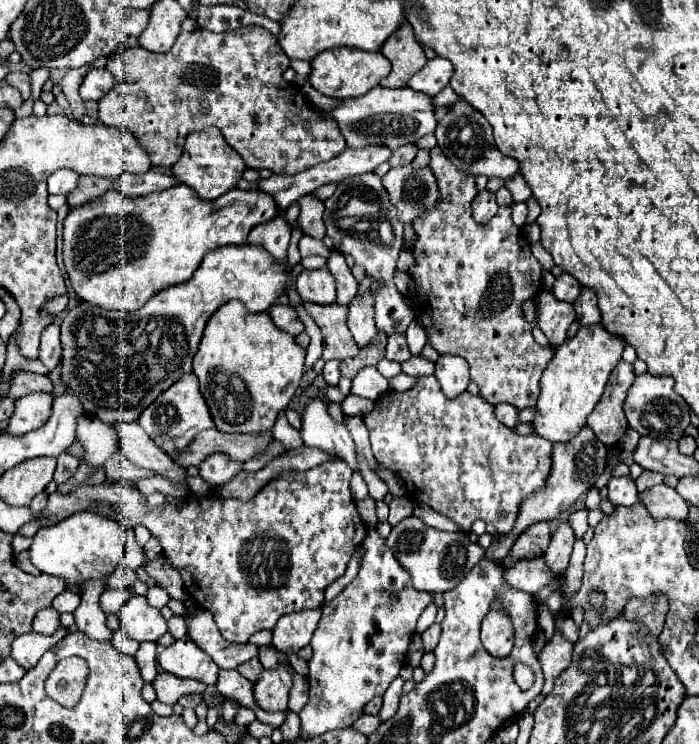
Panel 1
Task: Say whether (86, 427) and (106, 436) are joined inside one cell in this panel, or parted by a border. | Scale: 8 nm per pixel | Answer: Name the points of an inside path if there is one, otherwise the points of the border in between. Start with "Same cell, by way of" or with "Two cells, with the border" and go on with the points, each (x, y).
Same cell, by way of (94, 436)

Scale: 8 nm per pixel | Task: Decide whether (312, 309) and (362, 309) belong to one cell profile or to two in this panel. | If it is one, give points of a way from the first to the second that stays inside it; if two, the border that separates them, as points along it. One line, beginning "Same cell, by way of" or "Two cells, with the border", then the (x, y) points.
Two cells, with the border (349, 305), (347, 325), (350, 329), (350, 332), (352, 333), (352, 336), (354, 337), (354, 340), (356, 341), (356, 344), (358, 344), (360, 348)

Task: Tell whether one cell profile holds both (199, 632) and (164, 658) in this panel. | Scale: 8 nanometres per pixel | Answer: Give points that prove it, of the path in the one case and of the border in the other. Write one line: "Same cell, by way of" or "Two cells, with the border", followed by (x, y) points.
Two cells, with the border (187, 637), (190, 637), (204, 650), (219, 666), (219, 669)

